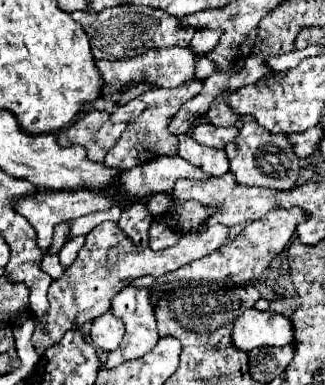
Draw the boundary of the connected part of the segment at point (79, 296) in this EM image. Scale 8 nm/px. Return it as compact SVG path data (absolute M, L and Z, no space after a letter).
M103 222L87 234L83 248L79 250L75 262L65 270L59 280L53 280L49 286L49 310L43 320L33 316L35 332L31 342L35 342L35 350L39 356L53 344L57 344L67 330L81 328L85 322L93 322L97 316L105 314L111 308L111 300L117 292L121 292L133 278L139 276L163 276L169 270L177 270L197 258L203 258L215 252L225 244L229 236L229 228L223 224L215 224L201 234L183 234L181 240L165 250L153 252L151 248L137 248L133 242L119 230L115 222Z

